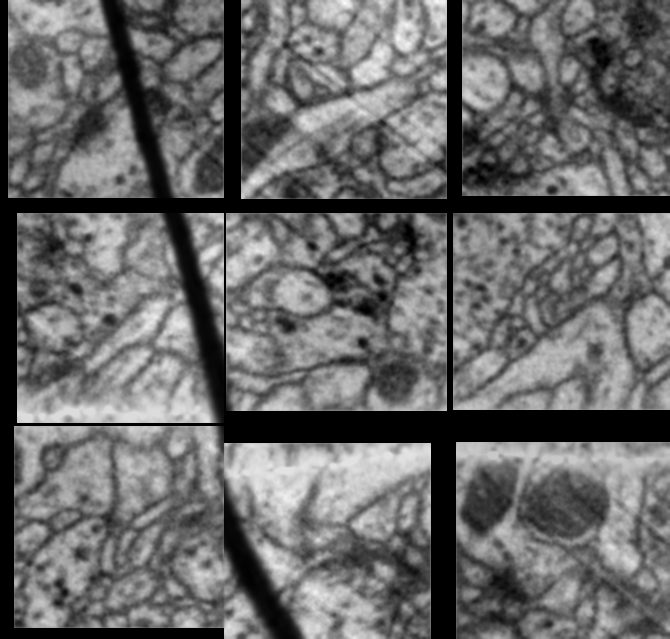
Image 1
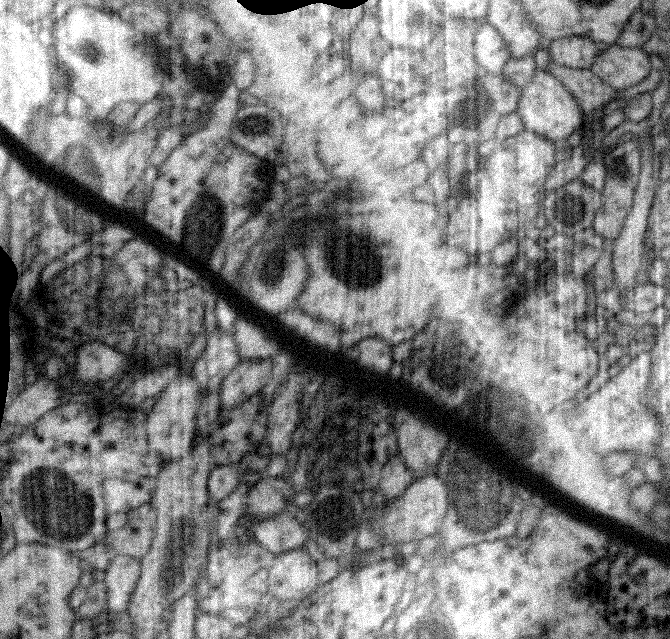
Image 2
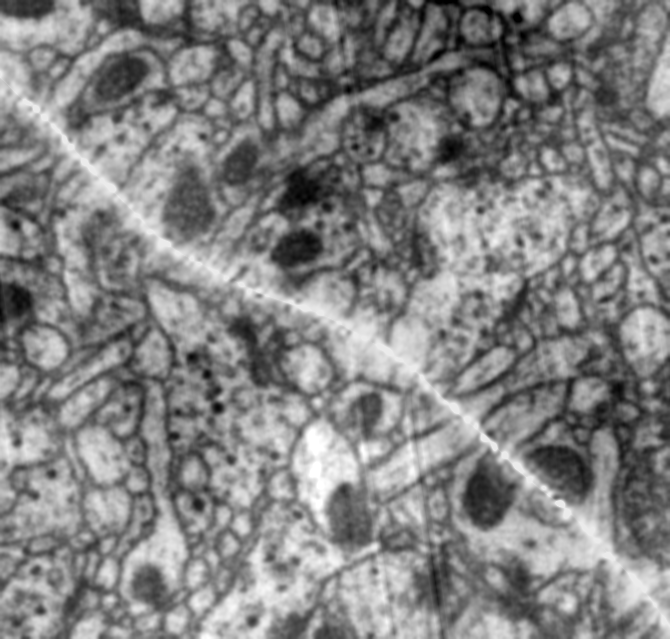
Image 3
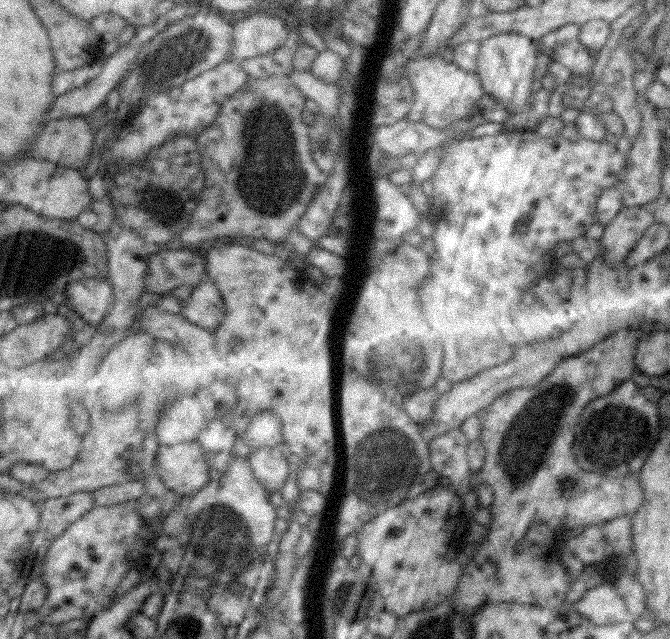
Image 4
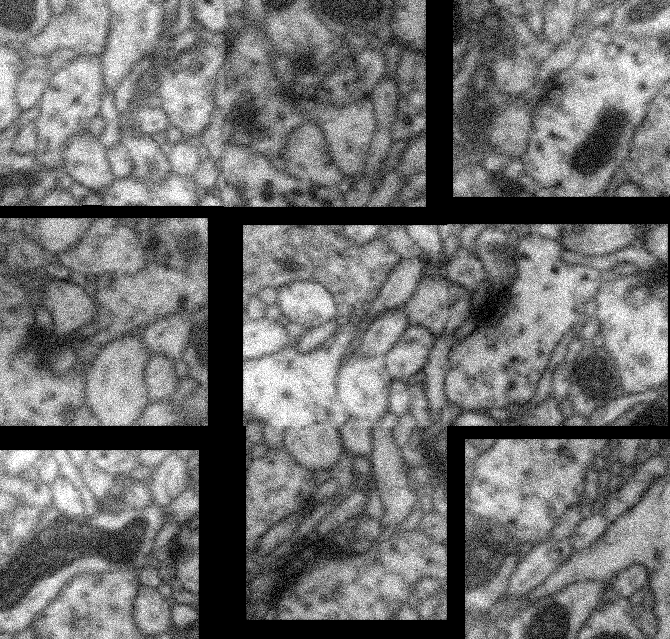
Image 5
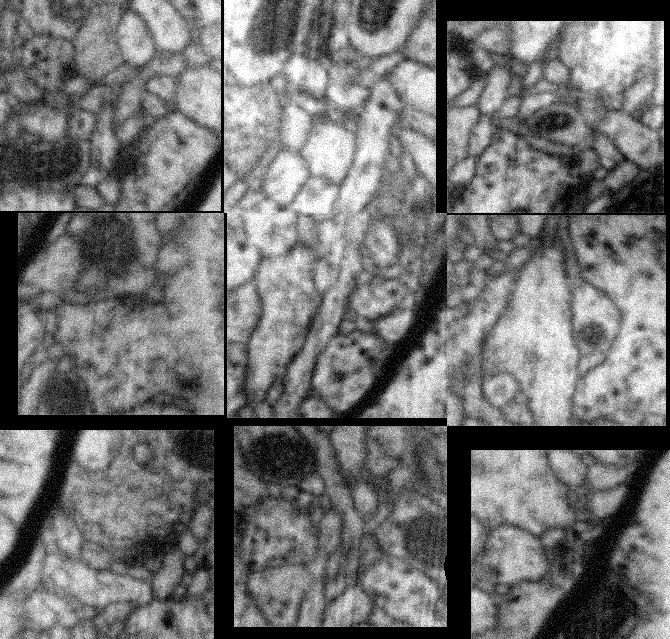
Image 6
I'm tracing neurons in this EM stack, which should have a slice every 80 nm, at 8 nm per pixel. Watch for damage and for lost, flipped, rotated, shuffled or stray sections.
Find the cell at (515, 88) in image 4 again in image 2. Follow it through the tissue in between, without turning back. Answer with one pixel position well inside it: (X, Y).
(548, 108)

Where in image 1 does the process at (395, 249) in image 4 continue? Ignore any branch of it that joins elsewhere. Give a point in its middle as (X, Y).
(355, 329)

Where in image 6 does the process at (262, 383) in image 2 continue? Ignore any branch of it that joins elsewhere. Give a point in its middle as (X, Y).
(315, 205)

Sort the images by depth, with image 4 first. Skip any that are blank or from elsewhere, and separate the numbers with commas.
4, 3, 1, 5, 6, 2

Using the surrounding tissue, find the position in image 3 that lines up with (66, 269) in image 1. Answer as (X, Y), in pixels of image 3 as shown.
(52, 287)

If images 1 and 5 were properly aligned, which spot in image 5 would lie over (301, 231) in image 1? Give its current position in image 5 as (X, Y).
(115, 637)

